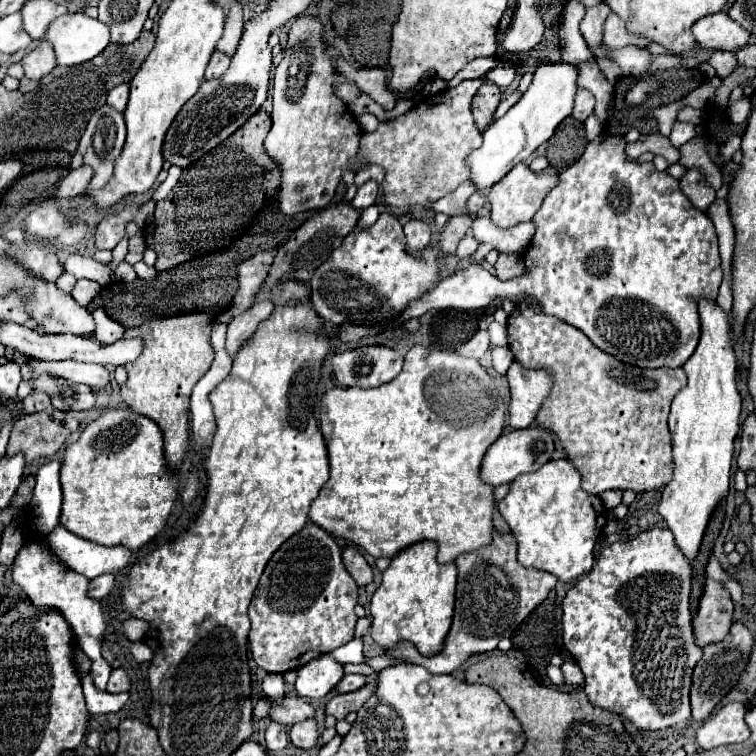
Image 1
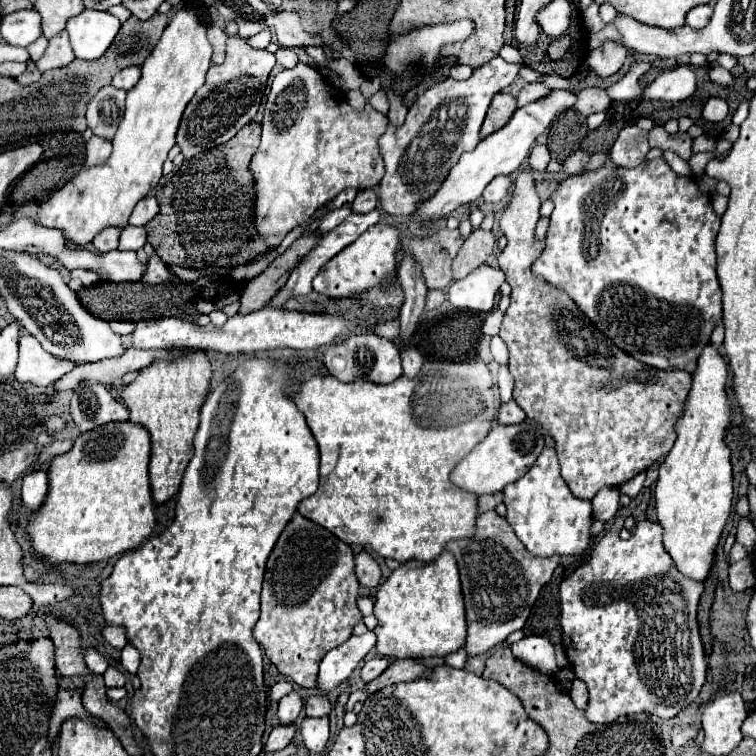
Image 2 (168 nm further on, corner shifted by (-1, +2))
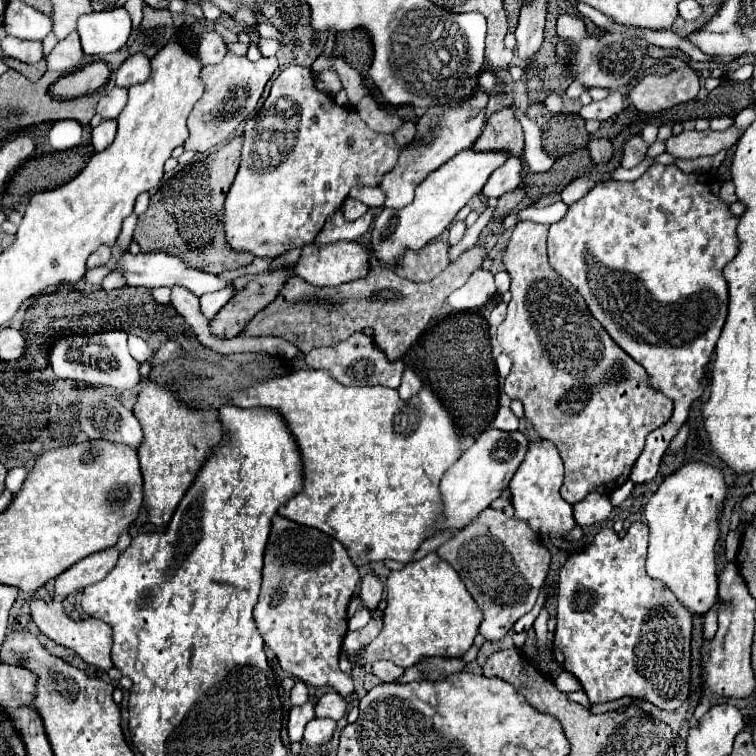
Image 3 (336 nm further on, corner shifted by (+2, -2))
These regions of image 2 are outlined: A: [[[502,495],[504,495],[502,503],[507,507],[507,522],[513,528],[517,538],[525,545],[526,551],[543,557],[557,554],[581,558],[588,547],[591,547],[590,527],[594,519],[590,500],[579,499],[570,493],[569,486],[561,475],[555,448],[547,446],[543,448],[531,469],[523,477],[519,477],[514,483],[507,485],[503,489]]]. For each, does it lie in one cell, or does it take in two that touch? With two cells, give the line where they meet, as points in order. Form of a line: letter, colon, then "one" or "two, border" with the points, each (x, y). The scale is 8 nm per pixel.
A: one

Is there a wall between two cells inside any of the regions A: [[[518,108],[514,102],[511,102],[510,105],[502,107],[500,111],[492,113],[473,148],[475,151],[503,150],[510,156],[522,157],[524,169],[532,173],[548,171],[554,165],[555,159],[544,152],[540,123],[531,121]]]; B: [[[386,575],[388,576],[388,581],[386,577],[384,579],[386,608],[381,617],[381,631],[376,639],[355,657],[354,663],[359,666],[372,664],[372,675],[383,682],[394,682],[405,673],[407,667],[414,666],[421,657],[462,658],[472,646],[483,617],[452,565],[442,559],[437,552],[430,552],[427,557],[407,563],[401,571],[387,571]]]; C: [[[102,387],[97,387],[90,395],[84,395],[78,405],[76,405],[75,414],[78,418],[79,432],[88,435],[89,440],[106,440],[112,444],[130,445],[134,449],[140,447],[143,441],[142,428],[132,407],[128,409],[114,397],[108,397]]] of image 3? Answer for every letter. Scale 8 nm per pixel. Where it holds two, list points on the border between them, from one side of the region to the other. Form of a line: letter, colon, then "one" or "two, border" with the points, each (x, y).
A: two, border (510, 105), (514, 108), (514, 113), (521, 124), (524, 135), (523, 149), (520, 155)
B: two, border (371, 663), (375, 660), (390, 660), (404, 669)
C: one

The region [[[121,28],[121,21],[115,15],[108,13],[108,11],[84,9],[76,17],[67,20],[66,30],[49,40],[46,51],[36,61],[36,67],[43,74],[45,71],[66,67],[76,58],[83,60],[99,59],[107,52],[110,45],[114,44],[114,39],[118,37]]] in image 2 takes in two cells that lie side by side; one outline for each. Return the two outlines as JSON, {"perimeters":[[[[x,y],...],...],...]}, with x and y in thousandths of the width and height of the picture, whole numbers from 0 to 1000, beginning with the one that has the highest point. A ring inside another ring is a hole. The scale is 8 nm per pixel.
{"perimeters":[[[[111,12],[108,17],[89,26],[91,46],[99,77],[126,79],[151,58],[161,30],[143,15]]],[[[83,40],[79,46],[65,53],[61,67],[48,81],[48,89],[57,98],[60,94],[87,89],[87,86],[91,86],[99,78],[91,46],[87,40]]]]}

